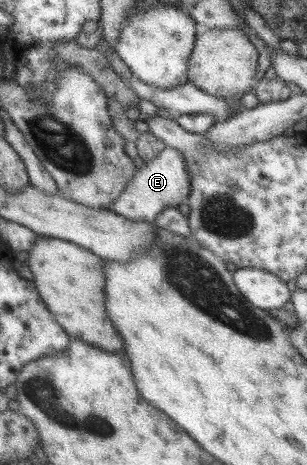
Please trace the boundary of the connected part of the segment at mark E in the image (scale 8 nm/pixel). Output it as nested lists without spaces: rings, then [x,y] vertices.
[[[165,147],[154,159],[144,161],[142,165],[135,168],[134,175],[125,185],[125,190],[121,191],[107,209],[126,219],[152,222],[166,208],[176,208],[187,199],[188,190],[189,183],[187,183],[187,173],[181,152]]]

